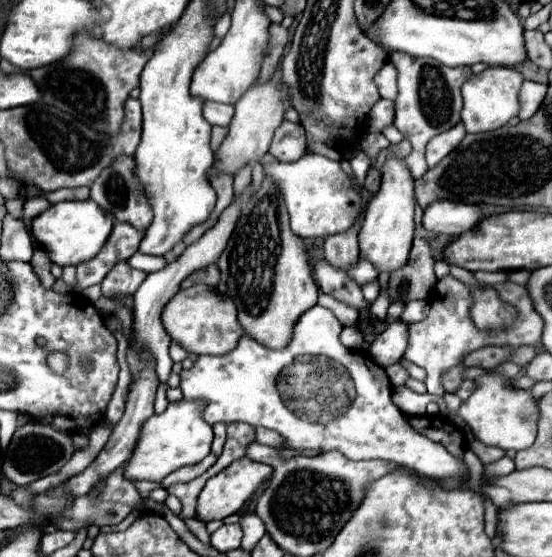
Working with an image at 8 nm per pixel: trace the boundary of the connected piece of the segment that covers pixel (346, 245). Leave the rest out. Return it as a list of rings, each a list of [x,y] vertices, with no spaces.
[[[361,217],[347,231],[325,239],[325,245],[323,245],[325,259],[333,267],[347,271],[347,267],[351,267],[351,263],[355,263],[355,259],[359,257],[359,241],[357,241],[359,229],[361,229]]]

